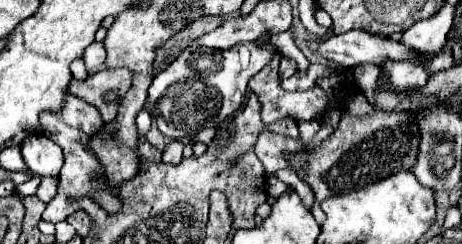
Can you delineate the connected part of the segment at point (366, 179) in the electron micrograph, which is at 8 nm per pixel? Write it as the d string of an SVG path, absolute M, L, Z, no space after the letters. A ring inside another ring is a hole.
M351 97L343 107L337 131L315 151L293 155L291 163L297 169L297 175L313 187L317 203L361 189L395 175L399 169L413 169L421 141L419 123L415 119L415 113L405 111L403 107L397 107L395 111L375 111L365 97ZM303 165L307 165L307 171L301 169Z

